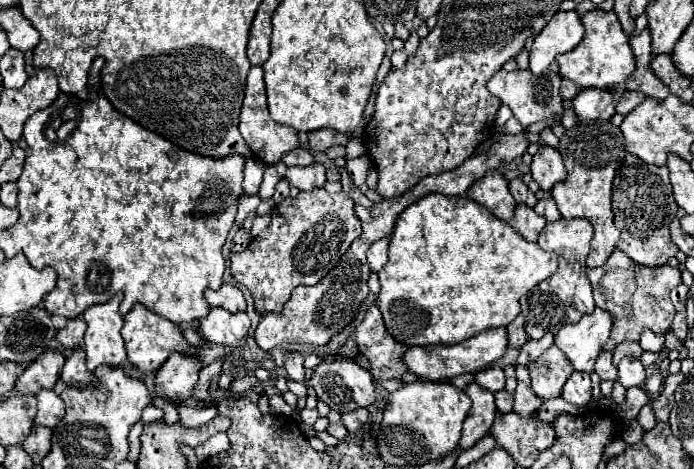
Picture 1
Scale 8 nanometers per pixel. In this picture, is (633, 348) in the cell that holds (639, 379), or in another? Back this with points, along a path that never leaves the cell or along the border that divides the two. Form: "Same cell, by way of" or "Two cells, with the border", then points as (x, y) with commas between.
Two cells, with the border (617, 368), (623, 357), (633, 356), (639, 358)

